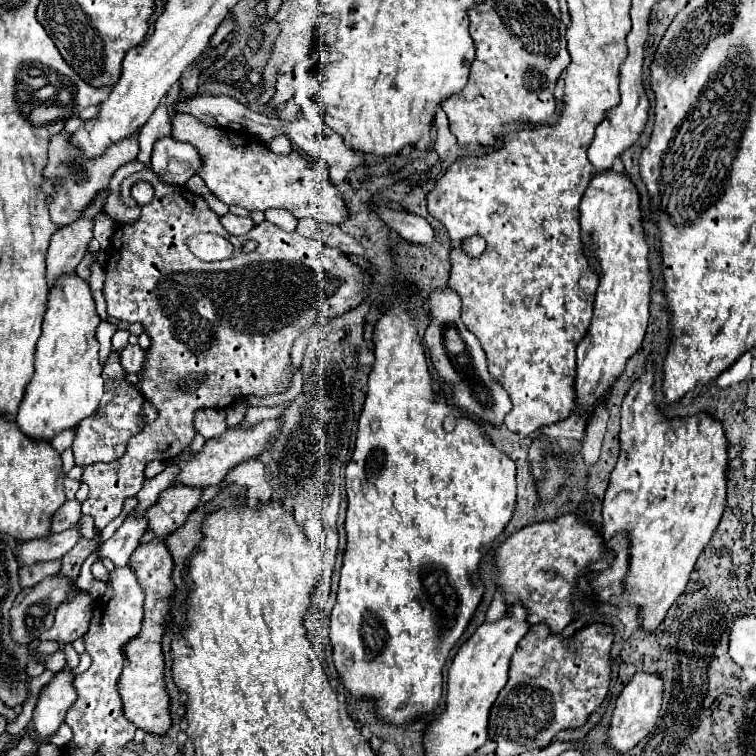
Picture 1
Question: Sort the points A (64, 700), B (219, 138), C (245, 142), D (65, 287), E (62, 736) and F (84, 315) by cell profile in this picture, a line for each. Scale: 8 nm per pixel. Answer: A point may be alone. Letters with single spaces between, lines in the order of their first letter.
A
B C
D F
E

